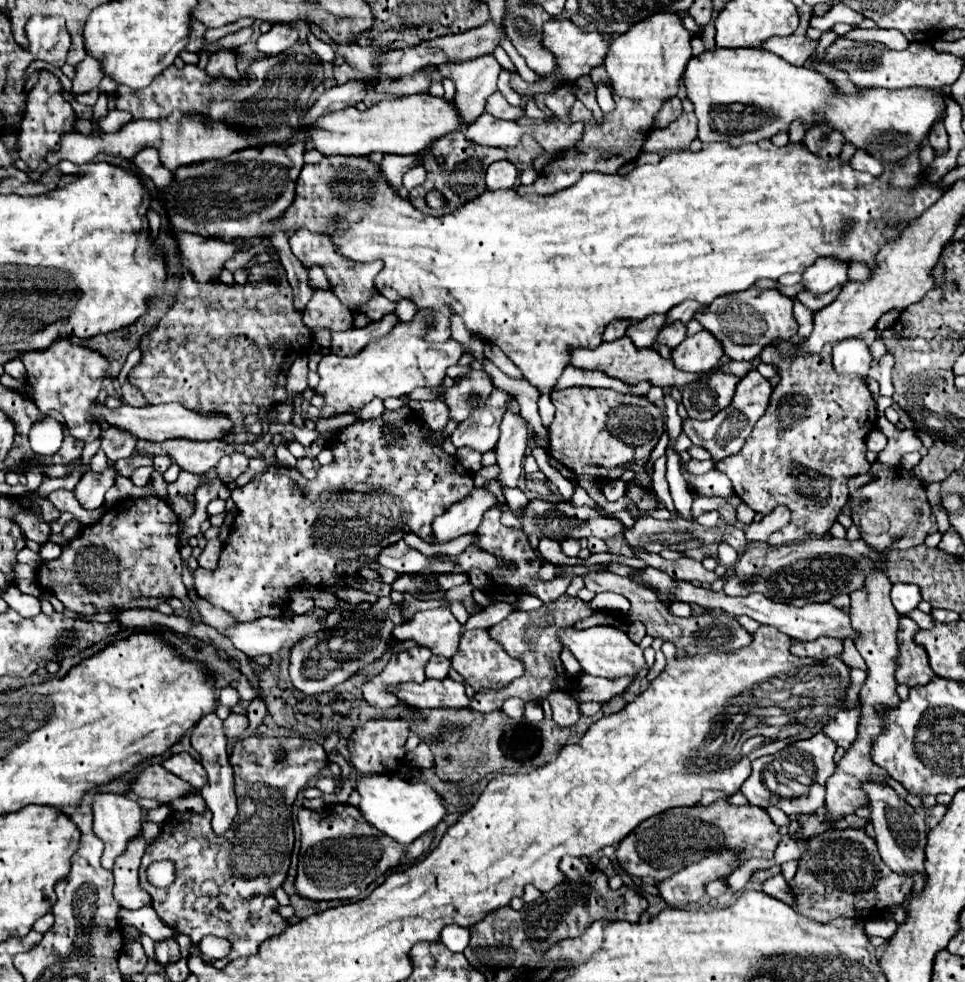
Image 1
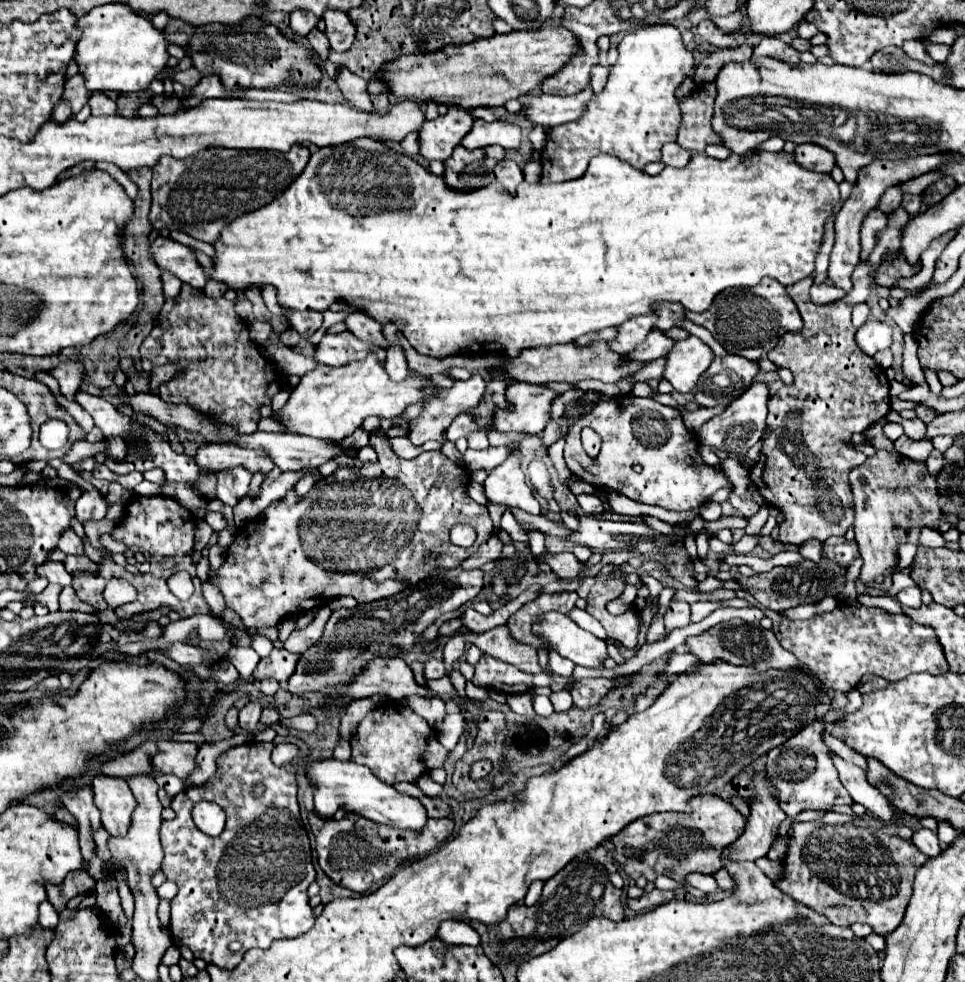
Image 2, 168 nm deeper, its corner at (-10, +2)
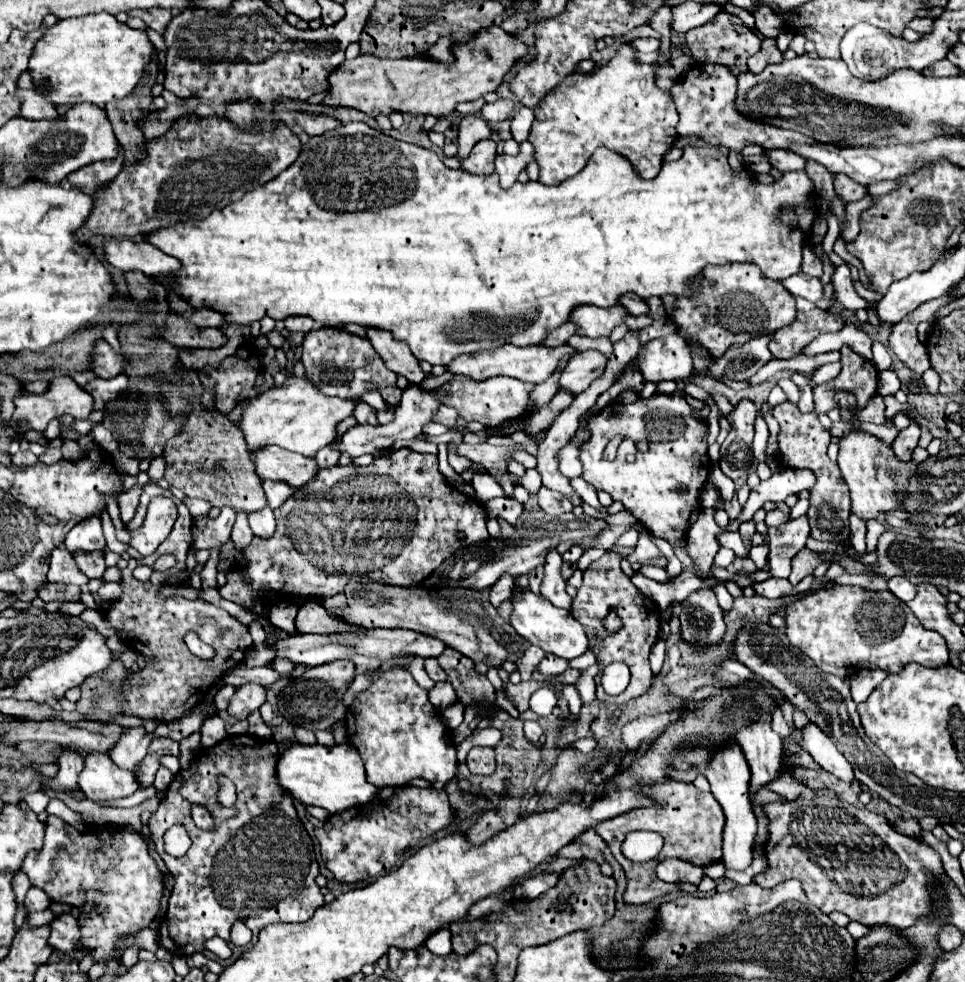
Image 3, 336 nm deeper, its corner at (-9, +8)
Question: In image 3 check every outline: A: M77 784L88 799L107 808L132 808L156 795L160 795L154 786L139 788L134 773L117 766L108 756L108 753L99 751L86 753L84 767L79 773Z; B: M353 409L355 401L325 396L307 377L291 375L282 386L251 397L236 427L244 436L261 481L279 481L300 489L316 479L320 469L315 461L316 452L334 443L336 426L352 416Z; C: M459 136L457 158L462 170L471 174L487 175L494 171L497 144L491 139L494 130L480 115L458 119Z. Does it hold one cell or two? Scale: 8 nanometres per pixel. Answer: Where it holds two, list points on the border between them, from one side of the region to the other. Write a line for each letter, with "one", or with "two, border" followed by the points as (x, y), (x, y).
A: two, border (138, 788), (127, 796), (114, 800), (103, 800), (100, 803)
B: two, border (252, 457), (263, 447), (272, 445), (292, 450), (307, 457), (314, 457)
C: two, border (490, 138), (481, 139), (469, 154), (460, 160)

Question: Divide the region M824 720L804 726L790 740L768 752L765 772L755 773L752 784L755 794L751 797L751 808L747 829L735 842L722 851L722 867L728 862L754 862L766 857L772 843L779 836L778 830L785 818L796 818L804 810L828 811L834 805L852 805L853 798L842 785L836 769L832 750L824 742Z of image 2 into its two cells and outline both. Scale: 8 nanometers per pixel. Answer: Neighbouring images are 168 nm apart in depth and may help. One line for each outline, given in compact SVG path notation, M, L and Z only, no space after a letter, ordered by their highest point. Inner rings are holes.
M824 720L814 721L808 724L808 726L804 726L804 728L794 734L790 740L787 740L780 746L776 746L776 748L772 748L772 750L768 752L768 760L764 772L765 777L769 785L772 785L777 795L777 801L788 818L794 819L804 810L828 811L829 808L834 805L852 805L853 803L852 796L850 796L845 786L842 785L842 781L839 778L838 769L836 769L833 759L833 752L826 746L826 742L824 742L824 736L822 735L825 726L826 722Z
M755 773L752 778L752 784L755 789L755 794L751 797L751 808L749 814L749 821L747 829L744 830L742 835L740 835L735 842L728 844L722 851L720 860L722 861L722 867L725 867L728 862L754 862L762 857L766 857L769 848L772 843L776 841L779 836L778 830L780 828L781 822L787 818L786 813L782 811L782 807L777 801L777 795L769 785L765 773Z

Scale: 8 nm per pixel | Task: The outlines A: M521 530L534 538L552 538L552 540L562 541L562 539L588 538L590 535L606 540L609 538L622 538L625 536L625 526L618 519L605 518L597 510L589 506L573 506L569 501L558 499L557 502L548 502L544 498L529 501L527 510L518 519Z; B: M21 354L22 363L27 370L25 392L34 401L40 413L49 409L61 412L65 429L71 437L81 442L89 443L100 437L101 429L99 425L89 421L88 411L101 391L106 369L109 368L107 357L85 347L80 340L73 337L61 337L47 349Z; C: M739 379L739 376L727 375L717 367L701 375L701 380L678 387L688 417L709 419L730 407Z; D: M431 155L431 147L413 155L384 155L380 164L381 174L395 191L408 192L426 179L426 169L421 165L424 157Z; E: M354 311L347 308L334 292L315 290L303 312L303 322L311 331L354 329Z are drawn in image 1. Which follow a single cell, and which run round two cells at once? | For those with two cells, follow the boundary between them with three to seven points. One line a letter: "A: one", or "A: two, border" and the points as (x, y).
A: one
B: one
C: one
D: two, border (420, 165), (414, 165), (404, 174), (402, 177), (403, 189)
E: one

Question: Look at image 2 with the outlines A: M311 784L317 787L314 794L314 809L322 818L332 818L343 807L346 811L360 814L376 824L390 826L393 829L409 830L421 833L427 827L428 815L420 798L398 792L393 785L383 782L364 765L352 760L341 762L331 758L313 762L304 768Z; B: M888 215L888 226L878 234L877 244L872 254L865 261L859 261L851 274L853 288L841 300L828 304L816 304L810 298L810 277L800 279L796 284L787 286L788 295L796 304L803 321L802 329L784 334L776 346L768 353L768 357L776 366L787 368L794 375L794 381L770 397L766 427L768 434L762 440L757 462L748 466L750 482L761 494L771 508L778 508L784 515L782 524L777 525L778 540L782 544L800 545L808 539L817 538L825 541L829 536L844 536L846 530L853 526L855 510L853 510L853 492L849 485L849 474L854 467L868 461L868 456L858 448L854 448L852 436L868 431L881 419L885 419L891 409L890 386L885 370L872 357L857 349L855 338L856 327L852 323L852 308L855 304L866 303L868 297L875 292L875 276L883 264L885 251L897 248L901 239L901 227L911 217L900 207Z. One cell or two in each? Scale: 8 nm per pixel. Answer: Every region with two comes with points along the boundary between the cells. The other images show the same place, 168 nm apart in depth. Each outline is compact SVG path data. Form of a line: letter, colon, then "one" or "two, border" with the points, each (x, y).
A: one
B: one

